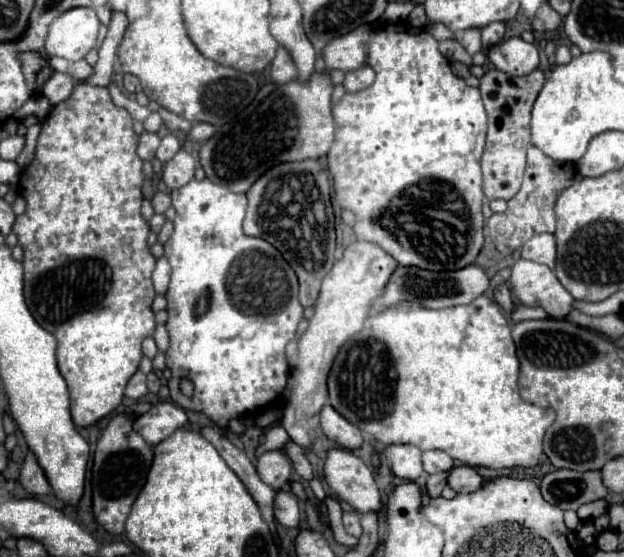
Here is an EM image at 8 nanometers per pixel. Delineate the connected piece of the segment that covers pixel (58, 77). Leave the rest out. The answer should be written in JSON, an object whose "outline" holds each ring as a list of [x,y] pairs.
{"outline":[[[54,72],[42,86],[42,94],[50,100],[50,104],[64,102],[72,93],[74,81],[66,72]]]}

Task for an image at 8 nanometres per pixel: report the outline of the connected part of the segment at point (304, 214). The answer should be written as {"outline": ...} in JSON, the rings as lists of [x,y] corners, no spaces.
{"outline":[[[318,160],[286,162],[268,170],[248,190],[244,232],[276,246],[300,280],[300,304],[314,306],[322,278],[334,264],[334,212],[330,204],[330,180]]]}

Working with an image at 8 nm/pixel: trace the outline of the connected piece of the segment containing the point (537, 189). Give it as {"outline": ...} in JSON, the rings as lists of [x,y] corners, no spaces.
{"outline":[[[536,146],[528,148],[528,164],[526,174],[520,192],[508,200],[508,210],[502,214],[492,214],[488,220],[488,236],[496,244],[496,248],[502,254],[512,254],[516,248],[520,248],[528,238],[542,234],[542,232],[554,232],[556,218],[554,218],[554,202],[560,196],[564,188],[568,188],[576,178],[576,166],[570,162],[556,162],[548,158],[544,152],[540,152]]]}

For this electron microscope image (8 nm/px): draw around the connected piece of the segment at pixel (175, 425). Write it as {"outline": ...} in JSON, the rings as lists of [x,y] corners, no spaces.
{"outline":[[[158,402],[156,406],[152,406],[150,412],[142,414],[134,422],[136,432],[142,434],[144,440],[152,446],[160,444],[186,424],[188,424],[186,410],[174,402]]]}

